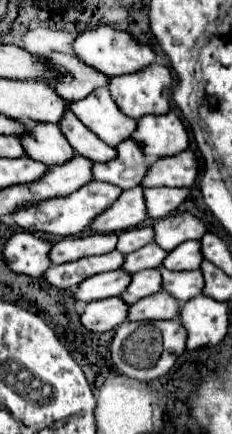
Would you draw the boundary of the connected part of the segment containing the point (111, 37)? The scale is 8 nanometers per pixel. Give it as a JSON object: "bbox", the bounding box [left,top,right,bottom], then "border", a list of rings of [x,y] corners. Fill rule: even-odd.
{"bbox":[74,25,156,77],"border":[[[100,25],[96,31],[86,31],[84,35],[80,35],[74,41],[74,51],[84,63],[106,73],[108,77],[134,73],[134,71],[144,69],[146,65],[152,65],[156,61],[156,51],[150,45],[136,41],[128,29],[122,31],[122,29],[112,27],[112,25]]]}

